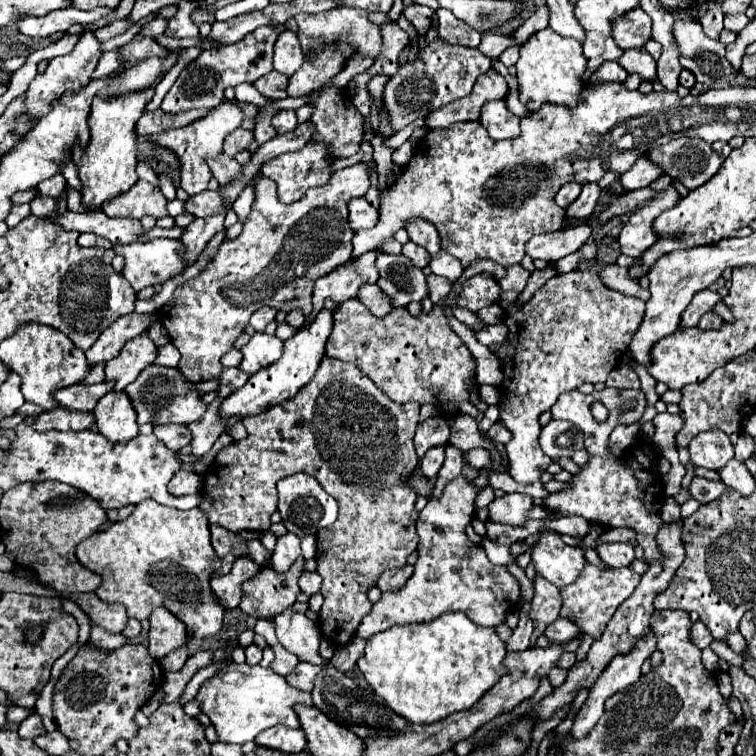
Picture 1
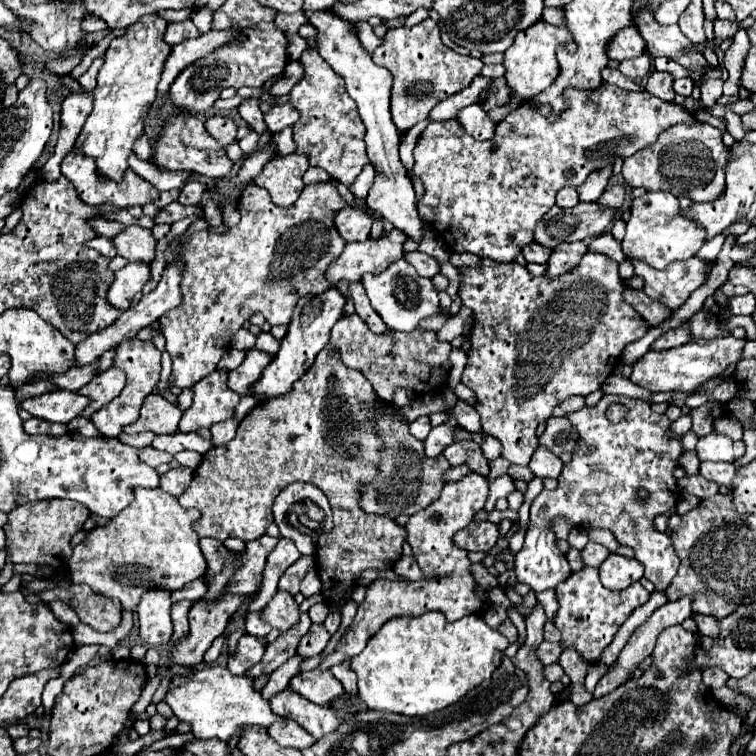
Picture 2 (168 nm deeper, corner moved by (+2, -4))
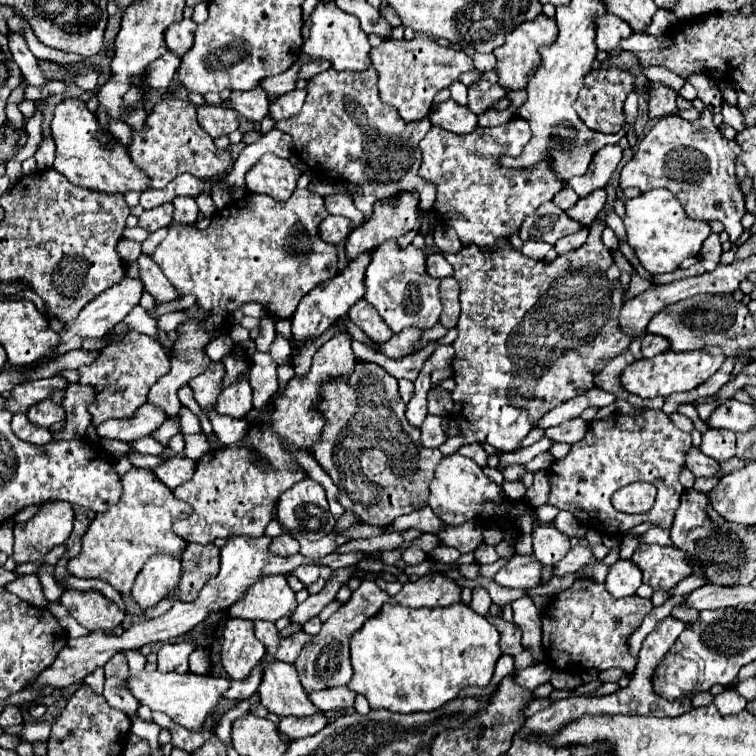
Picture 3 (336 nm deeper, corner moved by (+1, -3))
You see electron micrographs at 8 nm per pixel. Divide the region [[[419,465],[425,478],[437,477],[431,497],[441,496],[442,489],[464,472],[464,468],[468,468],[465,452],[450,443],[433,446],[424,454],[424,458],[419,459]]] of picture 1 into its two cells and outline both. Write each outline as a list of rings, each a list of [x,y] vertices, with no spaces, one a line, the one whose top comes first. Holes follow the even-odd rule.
[[[450,443],[445,445],[445,460],[437,474],[437,484],[432,491],[431,497],[441,496],[442,489],[464,472],[464,468],[468,468],[468,464],[465,461],[465,452],[458,450]]]
[[[445,445],[433,446],[424,454],[424,458],[419,459],[421,473],[424,473],[425,478],[437,477],[444,460]]]

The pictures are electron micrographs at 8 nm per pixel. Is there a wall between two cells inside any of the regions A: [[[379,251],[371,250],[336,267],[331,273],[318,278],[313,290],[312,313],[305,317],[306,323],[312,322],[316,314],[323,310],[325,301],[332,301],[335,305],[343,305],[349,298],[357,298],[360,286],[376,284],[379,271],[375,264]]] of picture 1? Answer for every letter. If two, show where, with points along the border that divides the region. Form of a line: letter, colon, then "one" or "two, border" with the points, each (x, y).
A: one

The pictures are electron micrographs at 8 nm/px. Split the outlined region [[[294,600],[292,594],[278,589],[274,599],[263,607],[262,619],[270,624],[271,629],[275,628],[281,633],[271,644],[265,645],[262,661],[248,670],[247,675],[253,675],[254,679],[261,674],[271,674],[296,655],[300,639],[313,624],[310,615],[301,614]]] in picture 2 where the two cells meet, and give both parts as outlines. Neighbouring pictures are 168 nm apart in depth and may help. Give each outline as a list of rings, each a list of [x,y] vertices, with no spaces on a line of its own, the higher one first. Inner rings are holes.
[[[278,589],[274,599],[270,600],[261,611],[262,619],[270,624],[271,629],[275,628],[278,632],[289,633],[299,624],[301,612],[298,604],[294,601],[292,594]]]
[[[302,613],[299,624],[297,624],[295,629],[291,629],[289,633],[280,633],[276,640],[271,642],[271,644],[265,645],[262,661],[250,668],[247,675],[253,675],[255,679],[261,674],[271,674],[278,667],[282,667],[282,664],[289,661],[292,656],[296,655],[300,639],[307,634],[308,629],[313,624],[309,616],[307,613]]]

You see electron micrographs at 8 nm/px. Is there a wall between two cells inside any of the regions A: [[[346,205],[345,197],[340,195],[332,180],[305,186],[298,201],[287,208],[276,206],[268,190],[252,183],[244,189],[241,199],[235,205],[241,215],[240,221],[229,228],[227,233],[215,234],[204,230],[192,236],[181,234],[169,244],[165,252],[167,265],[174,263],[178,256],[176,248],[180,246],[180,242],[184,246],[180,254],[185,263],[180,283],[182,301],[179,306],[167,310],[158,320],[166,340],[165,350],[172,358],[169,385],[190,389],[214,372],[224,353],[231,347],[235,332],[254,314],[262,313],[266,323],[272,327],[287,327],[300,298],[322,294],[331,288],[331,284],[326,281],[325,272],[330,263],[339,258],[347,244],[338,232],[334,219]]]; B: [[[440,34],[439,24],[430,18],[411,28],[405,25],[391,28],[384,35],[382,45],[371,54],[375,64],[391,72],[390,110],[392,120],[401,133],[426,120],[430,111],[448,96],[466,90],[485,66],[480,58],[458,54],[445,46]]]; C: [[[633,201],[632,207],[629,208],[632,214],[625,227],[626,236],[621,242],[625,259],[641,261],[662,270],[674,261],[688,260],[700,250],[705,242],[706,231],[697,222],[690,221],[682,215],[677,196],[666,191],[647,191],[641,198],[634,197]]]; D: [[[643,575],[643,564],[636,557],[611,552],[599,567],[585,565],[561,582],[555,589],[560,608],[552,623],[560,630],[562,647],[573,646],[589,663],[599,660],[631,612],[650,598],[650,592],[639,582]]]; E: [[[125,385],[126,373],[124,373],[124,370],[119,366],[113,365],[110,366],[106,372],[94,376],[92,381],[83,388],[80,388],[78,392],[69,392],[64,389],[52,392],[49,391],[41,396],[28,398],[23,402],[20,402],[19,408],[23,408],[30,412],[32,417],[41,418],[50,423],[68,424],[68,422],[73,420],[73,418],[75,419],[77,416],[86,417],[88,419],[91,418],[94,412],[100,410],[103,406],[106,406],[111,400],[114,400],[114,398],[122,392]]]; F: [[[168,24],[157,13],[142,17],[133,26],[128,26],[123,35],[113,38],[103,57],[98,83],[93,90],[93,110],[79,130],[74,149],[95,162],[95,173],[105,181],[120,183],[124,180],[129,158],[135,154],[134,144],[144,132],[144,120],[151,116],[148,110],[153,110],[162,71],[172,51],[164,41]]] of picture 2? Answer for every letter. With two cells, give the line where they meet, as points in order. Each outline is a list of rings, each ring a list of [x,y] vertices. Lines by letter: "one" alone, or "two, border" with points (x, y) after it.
A: one
B: one
C: one
D: two, border (599, 567), (599, 579), (611, 589), (621, 589), (634, 581), (638, 581)
E: two, border (78, 393), (86, 395), (91, 400), (81, 412), (81, 415)
F: one

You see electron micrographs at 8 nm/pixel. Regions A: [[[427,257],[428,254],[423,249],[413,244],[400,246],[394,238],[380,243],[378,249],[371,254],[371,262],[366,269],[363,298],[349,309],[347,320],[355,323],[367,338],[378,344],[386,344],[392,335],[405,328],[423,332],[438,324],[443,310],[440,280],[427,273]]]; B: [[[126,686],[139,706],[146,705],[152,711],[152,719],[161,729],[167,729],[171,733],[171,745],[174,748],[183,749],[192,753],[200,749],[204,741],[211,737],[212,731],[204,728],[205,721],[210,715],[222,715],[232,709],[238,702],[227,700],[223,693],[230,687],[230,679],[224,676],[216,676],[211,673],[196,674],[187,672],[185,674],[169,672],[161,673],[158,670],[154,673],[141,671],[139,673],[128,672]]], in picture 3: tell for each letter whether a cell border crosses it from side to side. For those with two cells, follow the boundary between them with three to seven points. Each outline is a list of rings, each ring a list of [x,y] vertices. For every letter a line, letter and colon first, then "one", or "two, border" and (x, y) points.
A: two, border (363, 297), (379, 315), (394, 333)
B: two, border (152, 712), (160, 711), (185, 728), (194, 730), (204, 729)

